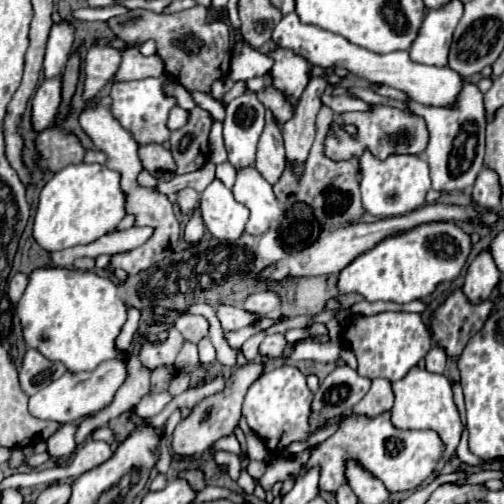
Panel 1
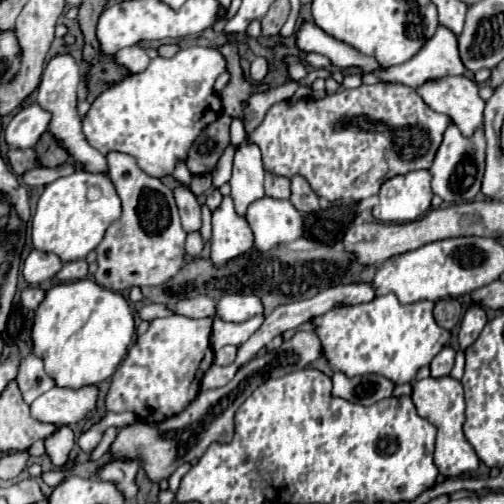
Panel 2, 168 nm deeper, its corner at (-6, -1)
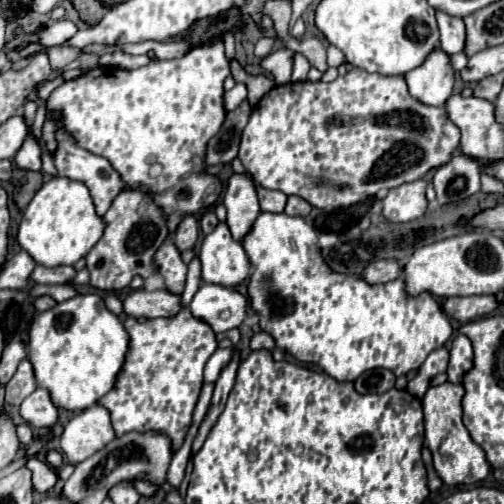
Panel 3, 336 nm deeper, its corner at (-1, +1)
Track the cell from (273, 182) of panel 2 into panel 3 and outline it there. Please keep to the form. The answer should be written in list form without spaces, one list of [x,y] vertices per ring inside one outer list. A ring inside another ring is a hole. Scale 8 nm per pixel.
[[[258,187],[258,199],[260,199],[260,207],[262,207],[262,211],[282,213],[288,197],[286,197],[282,191],[272,191],[272,189]]]

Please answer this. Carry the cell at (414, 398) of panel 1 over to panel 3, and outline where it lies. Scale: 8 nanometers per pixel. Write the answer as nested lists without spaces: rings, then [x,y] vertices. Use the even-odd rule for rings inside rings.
[[[442,383],[436,387],[430,387],[426,395],[422,397],[422,407],[424,407],[424,447],[430,447],[432,459],[434,459],[434,471],[440,475],[440,479],[446,485],[460,485],[460,483],[476,483],[482,481],[490,465],[484,457],[484,451],[480,445],[476,445],[464,423],[462,423],[462,385],[456,383]]]

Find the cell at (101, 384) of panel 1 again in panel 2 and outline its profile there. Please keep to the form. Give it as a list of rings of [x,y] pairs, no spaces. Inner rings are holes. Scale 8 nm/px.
[[[89,385],[79,391],[53,387],[31,403],[31,415],[41,423],[73,425],[95,409],[97,387]]]

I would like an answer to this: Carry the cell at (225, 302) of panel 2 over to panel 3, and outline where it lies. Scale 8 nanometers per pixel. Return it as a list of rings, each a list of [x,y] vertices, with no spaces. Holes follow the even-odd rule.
[[[204,283],[190,303],[194,317],[206,321],[216,333],[240,327],[246,319],[248,297],[236,289]]]

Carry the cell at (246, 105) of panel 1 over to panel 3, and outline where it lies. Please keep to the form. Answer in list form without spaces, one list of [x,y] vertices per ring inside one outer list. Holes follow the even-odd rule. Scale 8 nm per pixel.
[[[234,173],[228,179],[222,201],[228,211],[226,223],[232,231],[232,237],[236,241],[242,241],[246,229],[250,229],[250,221],[254,221],[254,217],[258,217],[260,213],[254,181],[244,173]]]

